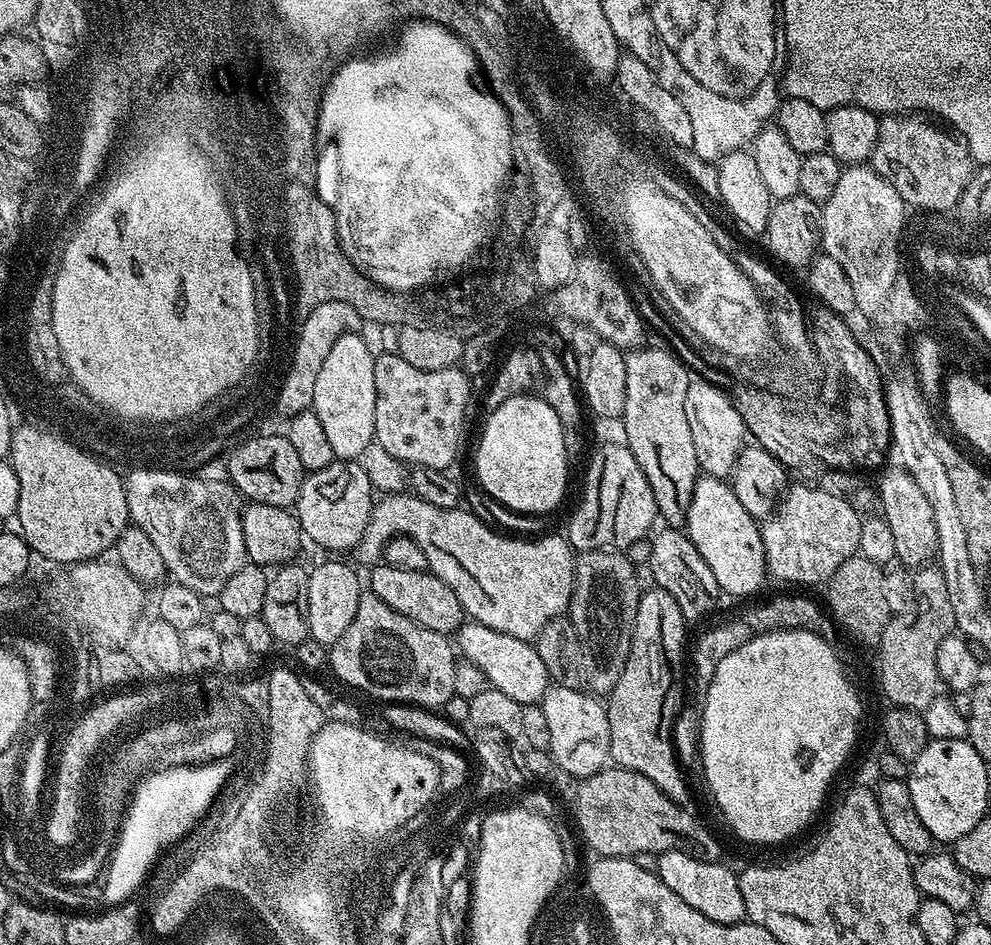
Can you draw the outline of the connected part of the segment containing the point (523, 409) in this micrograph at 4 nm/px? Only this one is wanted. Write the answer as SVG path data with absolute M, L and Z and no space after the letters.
M539 395L515 396L487 417L476 448L479 487L516 512L541 514L556 508L568 488L570 465L558 414Z

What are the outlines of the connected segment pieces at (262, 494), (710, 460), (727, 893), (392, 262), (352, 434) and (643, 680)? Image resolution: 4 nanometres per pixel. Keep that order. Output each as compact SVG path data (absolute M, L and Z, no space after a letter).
M259 434L241 439L227 453L226 476L245 501L291 509L296 503L306 473L294 446L290 446L287 435L276 435Z
M689 379L686 390L686 422L690 422L690 435L694 438L694 454L700 463L700 472L706 476L728 478L746 446L746 431L742 418L732 405L727 391L715 388L708 380Z
M661 852L656 875L686 906L694 906L698 914L706 914L719 924L738 924L745 919L739 875L724 865L724 862L702 862L685 852Z
M412 22L407 26L409 28L401 34L396 44L397 52L384 52L369 60L349 60L332 75L332 81L328 83L324 98L320 101L319 123L336 139L341 166L341 189L334 205L340 245L351 260L363 266L364 275L371 276L374 283L390 289L395 285L418 284L428 280L436 276L436 272L444 272L444 268L460 264L460 260L464 260L464 256L468 256L468 252L480 244L480 236L484 236L484 228L488 228L488 220L492 220L492 208L496 208L497 189L507 171L508 147L512 145L506 110L494 93L482 83L482 68L464 40L439 24Z
M347 332L330 350L322 370L318 373L318 382L314 382L314 402L311 411L318 414L322 427L326 430L326 439L330 442L333 457L341 460L356 460L374 442L374 362L376 356L368 349L363 335Z
M658 587L641 592L638 610L634 614L628 661L606 700L611 763L650 778L650 782L654 782L654 786L658 786L658 790L675 804L684 804L688 796L688 784L680 773L676 748L672 745L672 727L680 708L680 691L684 684L686 688L684 627L684 615L671 594Z

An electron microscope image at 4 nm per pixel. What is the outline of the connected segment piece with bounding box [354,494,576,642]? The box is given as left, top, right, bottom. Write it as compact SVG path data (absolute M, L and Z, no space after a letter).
M384 494L373 503L366 534L362 534L362 538L356 543L354 555L367 566L375 565L383 557L386 542L398 535L409 536L414 542L418 542L418 546L426 554L430 571L442 578L442 582L446 582L446 586L450 586L454 594L458 594L458 602L475 623L490 630L510 634L510 638L532 642L542 626L546 626L546 622L567 613L568 603L572 601L576 562L574 549L563 535L517 538L488 527L471 510L463 507L430 506L430 502L415 494Z

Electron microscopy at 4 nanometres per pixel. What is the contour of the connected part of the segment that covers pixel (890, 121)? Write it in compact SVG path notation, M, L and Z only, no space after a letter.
M912 112L888 114L881 119L870 167L886 178L886 182L896 184L896 188L908 200L929 207L951 204L960 186L974 173L974 161L968 143L960 132L927 115Z

